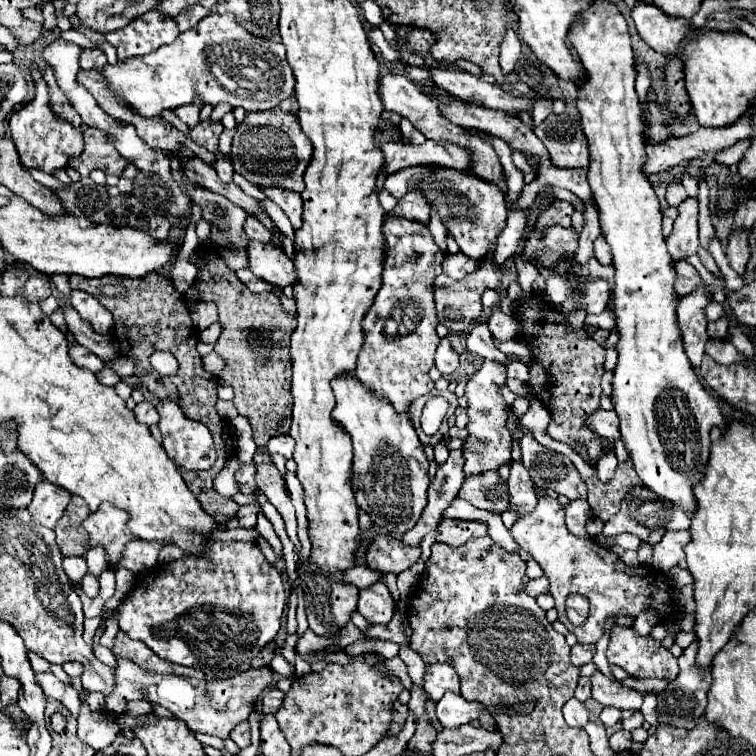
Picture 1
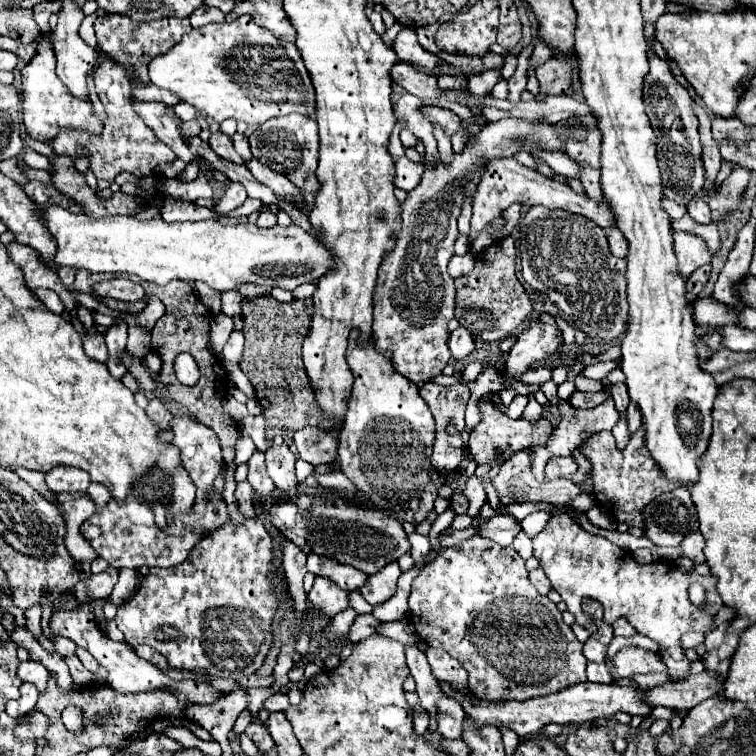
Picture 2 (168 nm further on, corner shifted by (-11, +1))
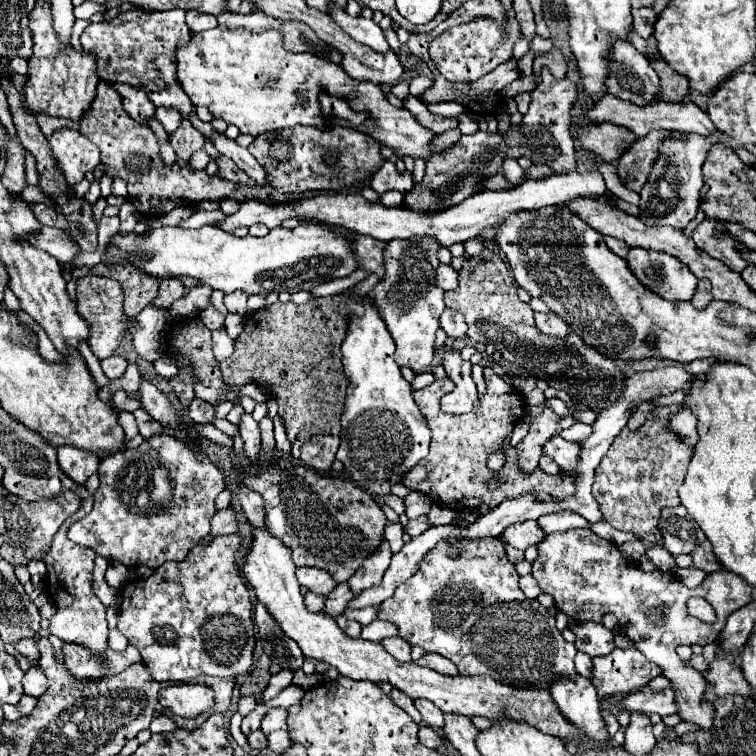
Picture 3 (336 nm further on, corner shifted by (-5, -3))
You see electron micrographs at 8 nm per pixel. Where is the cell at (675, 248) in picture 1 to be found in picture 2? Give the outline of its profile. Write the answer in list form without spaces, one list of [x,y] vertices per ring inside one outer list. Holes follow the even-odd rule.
[[[687,231],[673,233],[673,249],[677,257],[677,269],[683,279],[689,279],[695,269],[705,263],[711,263],[711,251],[707,249],[705,241]]]

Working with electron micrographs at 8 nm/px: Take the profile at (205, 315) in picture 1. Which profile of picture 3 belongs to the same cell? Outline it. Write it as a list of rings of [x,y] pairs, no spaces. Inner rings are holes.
[[[245,293],[225,295],[225,307],[227,307],[229,313],[245,315],[245,313],[247,313],[247,295],[245,295]]]

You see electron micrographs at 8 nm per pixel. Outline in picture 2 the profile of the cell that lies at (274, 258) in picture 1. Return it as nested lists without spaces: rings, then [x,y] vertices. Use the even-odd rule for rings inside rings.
[[[57,205],[43,209],[41,215],[57,239],[57,255],[53,259],[57,267],[71,265],[91,273],[131,273],[143,281],[161,285],[181,279],[203,281],[221,293],[245,283],[295,291],[299,285],[313,283],[323,277],[323,273],[329,273],[333,265],[331,251],[323,249],[323,243],[315,235],[305,233],[297,225],[261,229],[253,223],[223,225],[217,219],[167,223],[161,217],[139,221],[131,215],[93,219],[85,213],[75,215]]]

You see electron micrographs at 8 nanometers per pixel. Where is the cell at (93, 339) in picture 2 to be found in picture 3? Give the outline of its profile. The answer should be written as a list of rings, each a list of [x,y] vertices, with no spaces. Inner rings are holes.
[[[87,275],[77,281],[77,313],[89,323],[91,335],[89,335],[89,347],[95,353],[97,359],[105,359],[115,353],[119,343],[125,337],[125,323],[129,317],[123,313],[123,289],[119,281],[107,279],[107,277],[97,277],[97,275]]]

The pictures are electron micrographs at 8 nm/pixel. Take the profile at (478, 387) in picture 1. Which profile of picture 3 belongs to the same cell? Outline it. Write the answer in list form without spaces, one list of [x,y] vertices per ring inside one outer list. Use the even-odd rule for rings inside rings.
[[[535,313],[535,323],[537,323],[537,329],[549,337],[565,339],[569,333],[569,325],[565,323],[565,319],[561,319],[555,313]]]

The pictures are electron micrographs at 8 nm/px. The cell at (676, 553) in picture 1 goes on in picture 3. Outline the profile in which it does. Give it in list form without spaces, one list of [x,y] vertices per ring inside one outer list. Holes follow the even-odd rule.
[[[701,541],[695,547],[695,551],[691,553],[691,557],[693,557],[693,565],[697,569],[703,569],[705,573],[713,573],[713,571],[719,571],[721,569],[721,565],[717,565],[717,561],[713,557],[713,551],[711,551],[709,541]]]

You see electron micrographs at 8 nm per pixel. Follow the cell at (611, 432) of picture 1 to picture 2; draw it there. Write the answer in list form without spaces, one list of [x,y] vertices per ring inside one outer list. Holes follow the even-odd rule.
[[[607,399],[603,405],[595,409],[573,409],[569,403],[559,403],[559,411],[563,415],[561,423],[555,429],[555,435],[545,447],[533,447],[533,473],[539,481],[543,479],[545,463],[553,455],[571,455],[571,451],[591,433],[613,429],[619,421],[619,411],[613,405],[613,399]]]

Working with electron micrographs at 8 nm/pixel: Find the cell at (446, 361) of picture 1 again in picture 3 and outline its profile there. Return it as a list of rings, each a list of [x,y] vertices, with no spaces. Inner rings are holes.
[[[449,307],[441,315],[441,329],[447,333],[447,337],[457,339],[457,341],[463,339],[467,333],[467,325],[465,325],[465,319],[461,317],[461,313],[457,313]]]

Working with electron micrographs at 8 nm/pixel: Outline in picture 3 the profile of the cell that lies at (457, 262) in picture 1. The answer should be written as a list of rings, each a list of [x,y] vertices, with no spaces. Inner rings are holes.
[[[449,263],[437,267],[437,285],[441,285],[441,289],[445,289],[445,291],[457,289],[457,285],[459,285],[457,277],[459,277],[459,271],[453,269]]]

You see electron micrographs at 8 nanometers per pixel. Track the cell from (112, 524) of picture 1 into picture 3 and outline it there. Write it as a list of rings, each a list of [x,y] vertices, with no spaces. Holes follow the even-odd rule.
[[[167,433],[147,439],[137,449],[127,449],[121,455],[123,457],[105,457],[105,461],[99,463],[101,485],[95,493],[93,511],[69,529],[69,539],[93,549],[109,561],[119,561],[125,567],[145,565],[155,569],[167,561],[183,561],[189,549],[211,531],[211,519],[217,511],[215,497],[225,489],[221,467],[217,467],[203,451],[189,447]]]

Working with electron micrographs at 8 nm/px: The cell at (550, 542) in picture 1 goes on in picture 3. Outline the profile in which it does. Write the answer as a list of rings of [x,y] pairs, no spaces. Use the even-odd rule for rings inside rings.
[[[569,529],[557,531],[545,537],[537,547],[539,555],[533,561],[533,577],[537,579],[543,593],[549,593],[555,599],[555,607],[579,623],[599,623],[605,613],[613,613],[619,619],[619,625],[627,637],[635,643],[649,661],[661,667],[661,673],[671,681],[675,691],[677,715],[683,721],[695,723],[703,729],[711,727],[715,709],[703,701],[705,679],[701,673],[685,665],[675,653],[677,645],[707,645],[717,639],[717,633],[723,629],[725,619],[751,601],[751,587],[741,581],[735,573],[725,569],[709,573],[697,589],[685,587],[673,573],[641,571],[633,561],[625,559],[617,545],[597,537],[589,529]],[[691,595],[705,597],[715,613],[715,623],[703,623],[687,613],[687,599]]]

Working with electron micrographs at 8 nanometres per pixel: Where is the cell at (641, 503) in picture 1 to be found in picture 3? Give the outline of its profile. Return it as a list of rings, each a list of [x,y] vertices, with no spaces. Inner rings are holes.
[[[683,505],[661,509],[659,531],[663,537],[661,539],[663,547],[671,555],[691,553],[695,549],[697,541],[705,541],[703,531],[695,525],[695,521],[689,517],[689,513]]]

